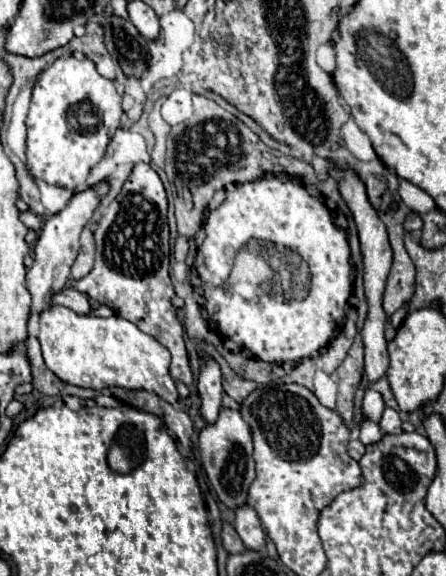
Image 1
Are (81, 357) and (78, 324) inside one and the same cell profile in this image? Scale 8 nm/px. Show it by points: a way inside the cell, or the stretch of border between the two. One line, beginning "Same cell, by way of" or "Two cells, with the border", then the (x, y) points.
Same cell, by way of (79, 342)

